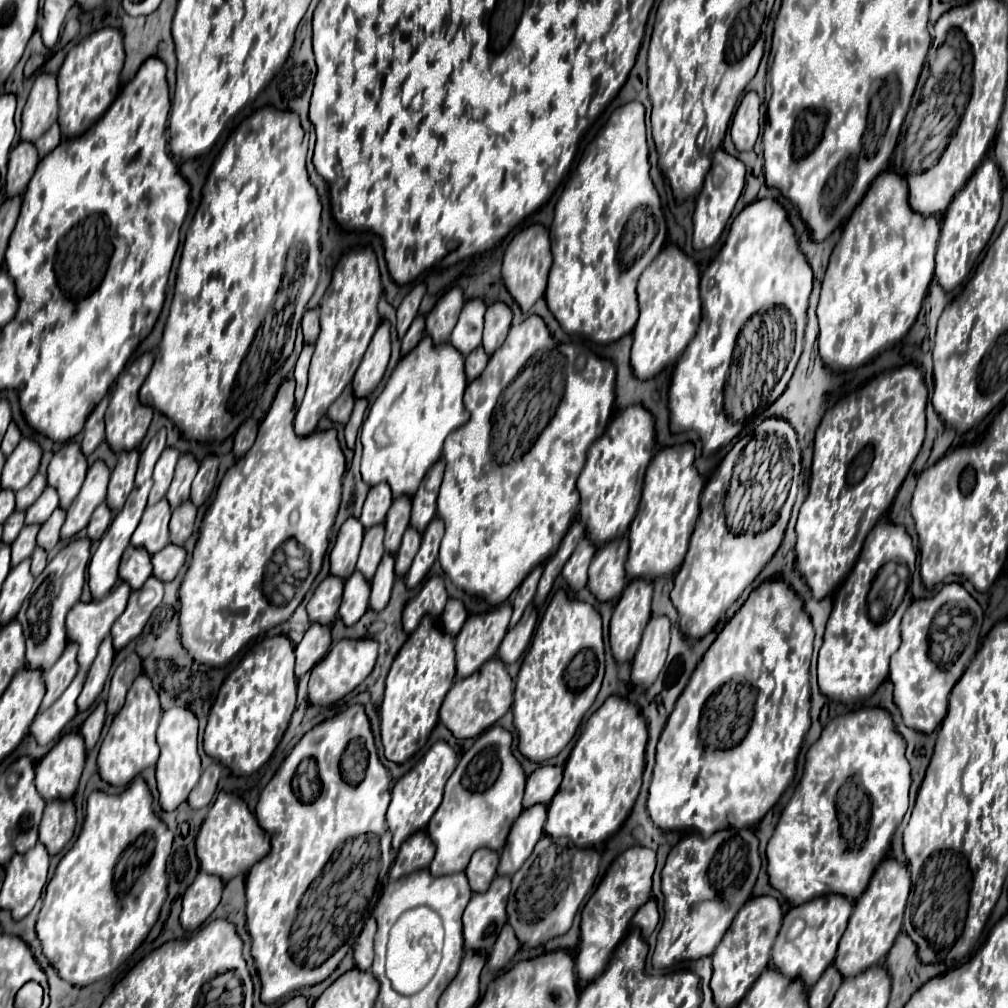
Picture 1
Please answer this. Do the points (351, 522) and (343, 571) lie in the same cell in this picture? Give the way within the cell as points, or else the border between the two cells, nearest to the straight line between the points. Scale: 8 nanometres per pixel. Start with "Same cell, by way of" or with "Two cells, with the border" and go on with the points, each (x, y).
Same cell, by way of (340, 564)

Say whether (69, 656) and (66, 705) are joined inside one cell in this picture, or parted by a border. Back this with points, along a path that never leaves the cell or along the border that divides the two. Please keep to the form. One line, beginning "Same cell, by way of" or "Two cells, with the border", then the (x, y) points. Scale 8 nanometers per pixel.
Two cells, with the border (39, 712), (46, 710), (56, 699), (60, 698), (60, 695), (64, 693), (67, 686), (74, 680), (75, 674), (79, 670)

